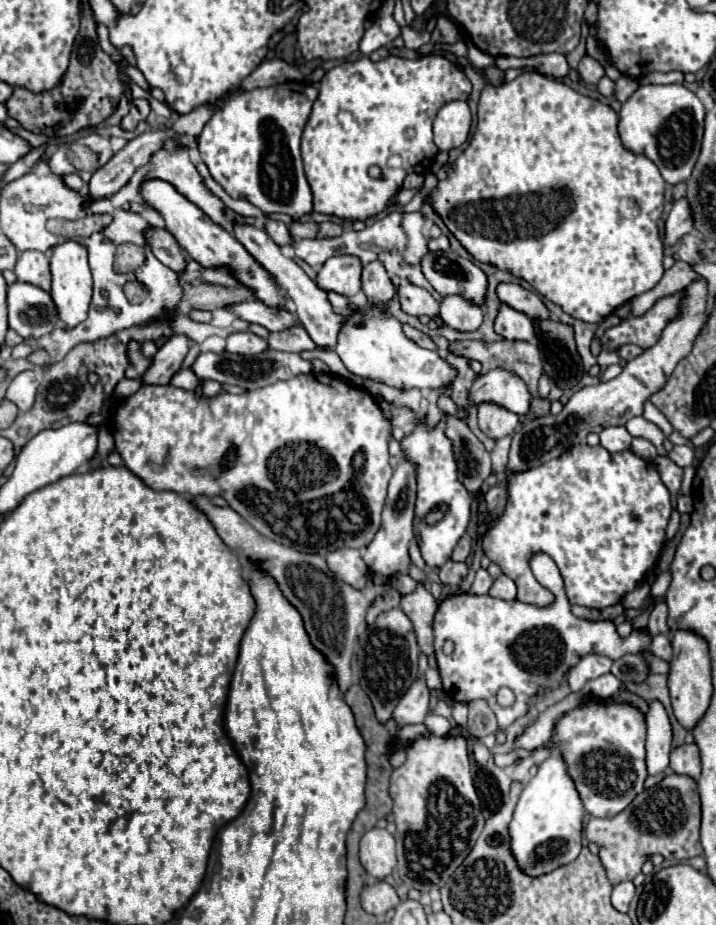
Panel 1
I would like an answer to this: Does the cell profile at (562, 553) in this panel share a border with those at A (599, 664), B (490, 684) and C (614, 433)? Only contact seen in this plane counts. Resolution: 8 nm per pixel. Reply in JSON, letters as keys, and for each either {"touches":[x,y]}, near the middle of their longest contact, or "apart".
{"A":"apart","B":{"touches":[559,571]},"C":{"touches":[611,452]}}

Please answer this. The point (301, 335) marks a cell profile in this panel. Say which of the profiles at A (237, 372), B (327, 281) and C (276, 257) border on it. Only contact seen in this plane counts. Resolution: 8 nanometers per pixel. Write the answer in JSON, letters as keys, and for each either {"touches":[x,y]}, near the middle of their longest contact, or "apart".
{"A":{"touches":[284,351]},"B":"apart","C":{"touches":[308,334]}}

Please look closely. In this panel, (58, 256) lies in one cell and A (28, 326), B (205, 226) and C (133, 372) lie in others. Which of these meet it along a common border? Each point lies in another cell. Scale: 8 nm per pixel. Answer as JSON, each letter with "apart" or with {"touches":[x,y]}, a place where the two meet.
{"A":{"touches":[55,307]},"B":"apart","C":"apart"}

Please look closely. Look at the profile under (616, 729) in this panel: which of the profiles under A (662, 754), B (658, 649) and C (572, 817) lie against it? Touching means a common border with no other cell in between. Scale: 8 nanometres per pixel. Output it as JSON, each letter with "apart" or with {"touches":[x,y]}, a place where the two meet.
{"A":{"touches":[645,746]},"B":"apart","C":{"touches":[572,781]}}

